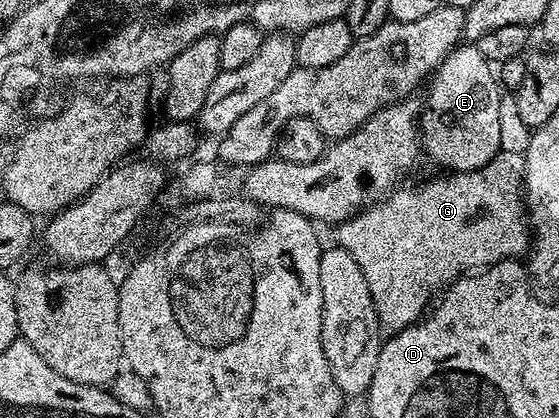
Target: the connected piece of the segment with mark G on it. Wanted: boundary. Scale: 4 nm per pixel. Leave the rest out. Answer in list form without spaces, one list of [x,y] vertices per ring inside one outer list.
[[[501,149],[485,167],[476,171],[449,173],[446,177],[436,178],[417,190],[397,189],[387,198],[364,207],[335,227],[335,245],[358,260],[358,268],[362,268],[362,276],[366,276],[366,284],[370,284],[376,315],[385,331],[405,330],[407,326],[419,322],[434,295],[469,269],[468,242],[480,242],[481,248],[488,250],[492,262],[515,259],[529,249],[530,227],[522,197],[524,156],[519,149]]]

